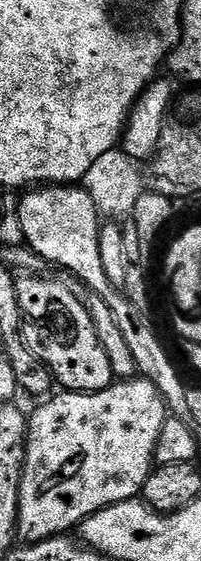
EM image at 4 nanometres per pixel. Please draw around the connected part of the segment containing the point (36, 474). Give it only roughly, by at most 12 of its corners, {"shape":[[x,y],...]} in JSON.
{"shape":[[151,381],[28,417],[17,540],[135,500],[168,410]]}

